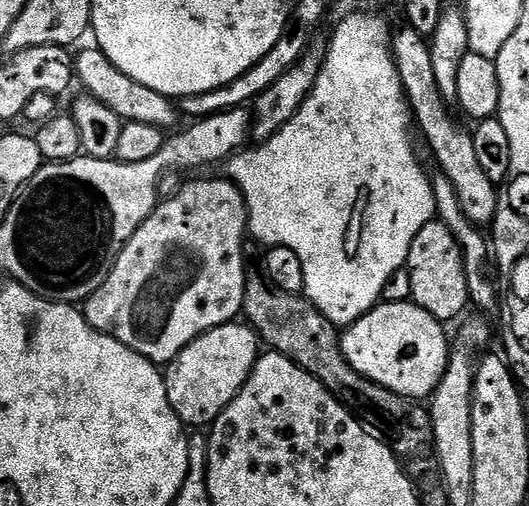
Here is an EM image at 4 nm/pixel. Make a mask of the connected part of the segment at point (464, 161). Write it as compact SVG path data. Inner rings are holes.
M402 26L392 32L390 47L415 127L424 135L433 158L440 163L439 171L453 186L462 213L466 214L466 218L472 224L491 225L502 199L501 193L498 191L497 184L490 178L486 178L482 165L478 162L471 131L467 127L464 129L452 117L453 109L445 103L438 90L438 81L434 79L434 66L430 63L428 40L418 30Z

